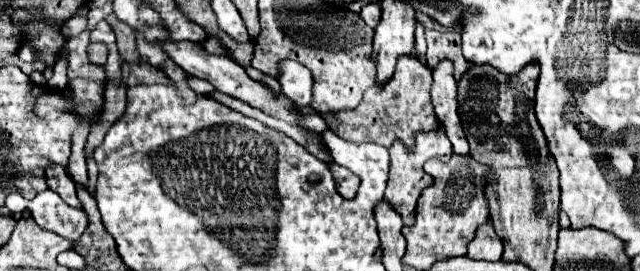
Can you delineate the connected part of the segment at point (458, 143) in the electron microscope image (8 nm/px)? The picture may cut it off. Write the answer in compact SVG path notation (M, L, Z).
M443 59L433 69L431 101L433 101L435 115L447 133L447 139L453 143L453 153L469 155L469 145L457 111L457 81L453 77L453 63L449 59Z

